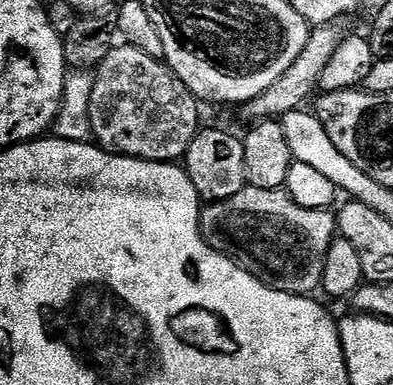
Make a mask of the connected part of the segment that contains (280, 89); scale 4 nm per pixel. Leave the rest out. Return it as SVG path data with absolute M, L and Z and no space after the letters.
M339 23L321 24L309 31L306 46L302 46L302 54L298 54L294 66L290 66L290 70L286 70L286 74L282 74L282 78L278 78L274 86L270 86L265 92L243 105L242 112L249 116L249 121L259 122L269 118L283 118L292 111L303 109L307 105L307 100L311 101L317 95L322 74L326 66L330 66L330 58L333 57L334 50L338 50L338 46L344 41L346 32L340 27Z

